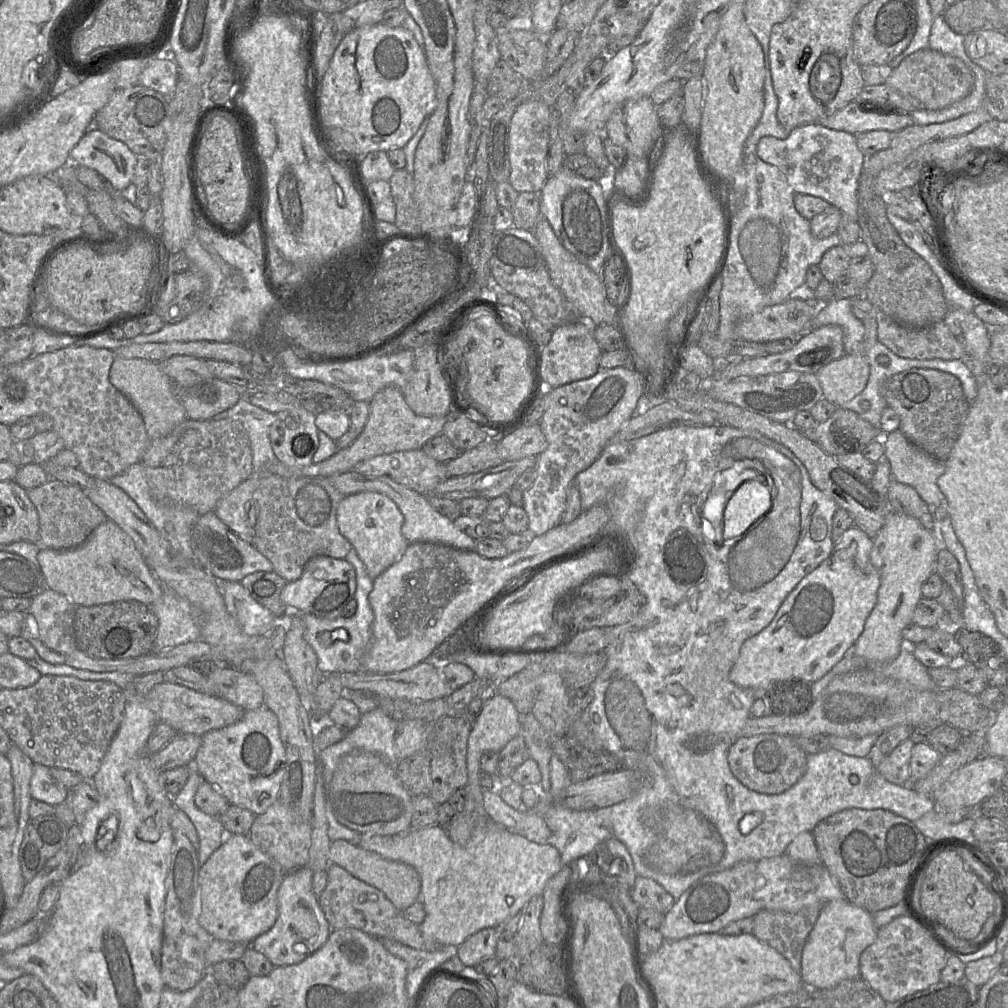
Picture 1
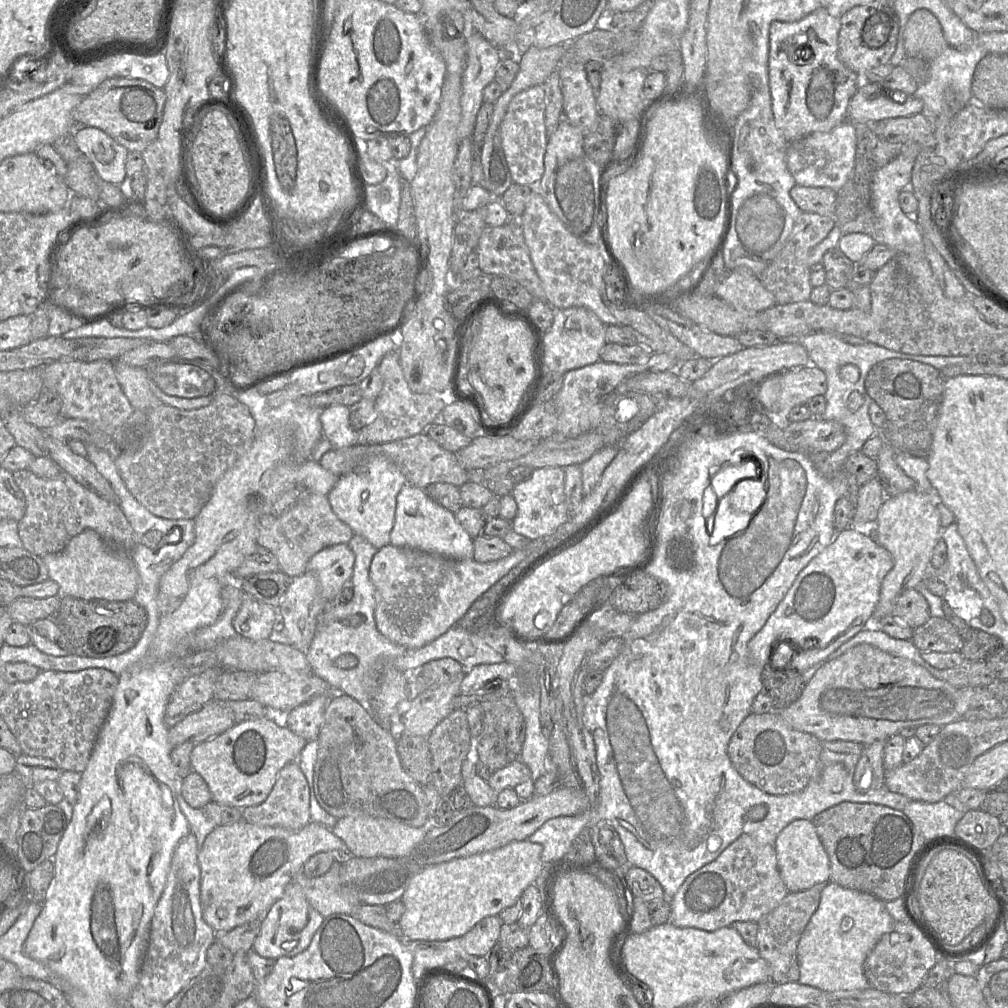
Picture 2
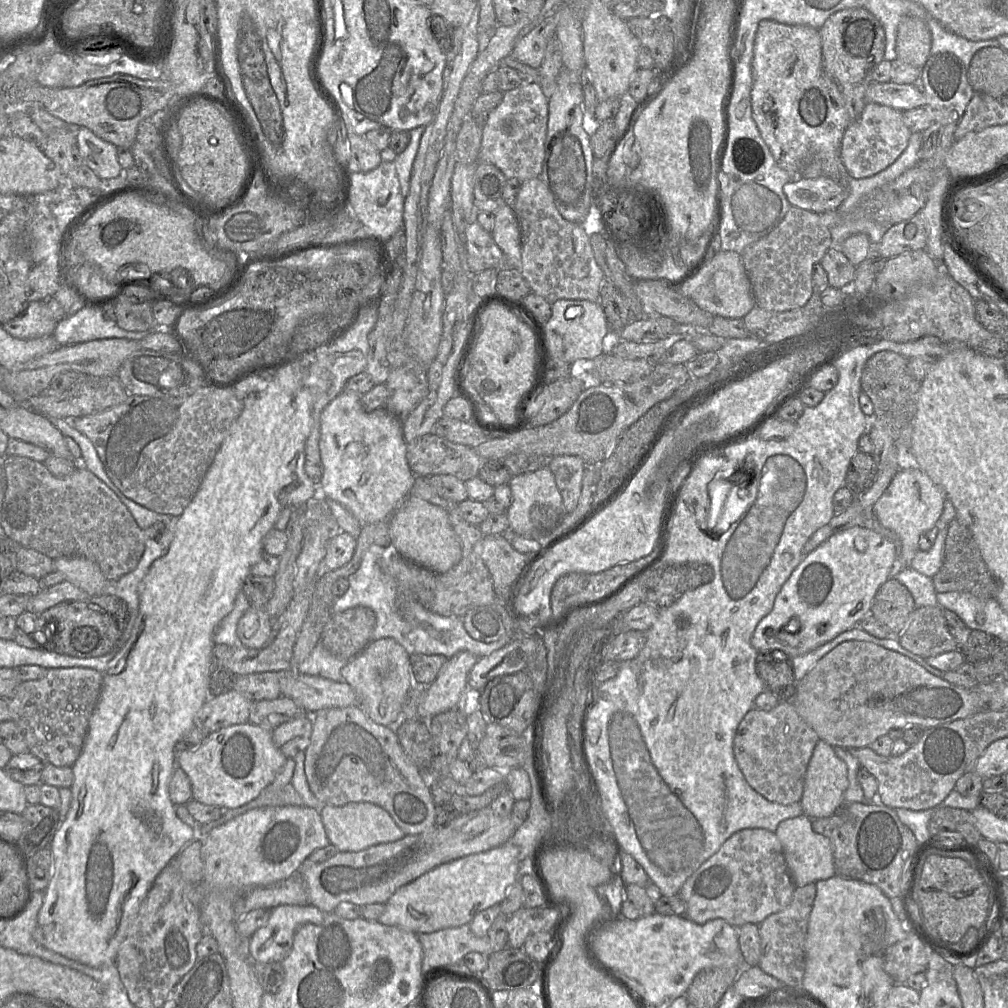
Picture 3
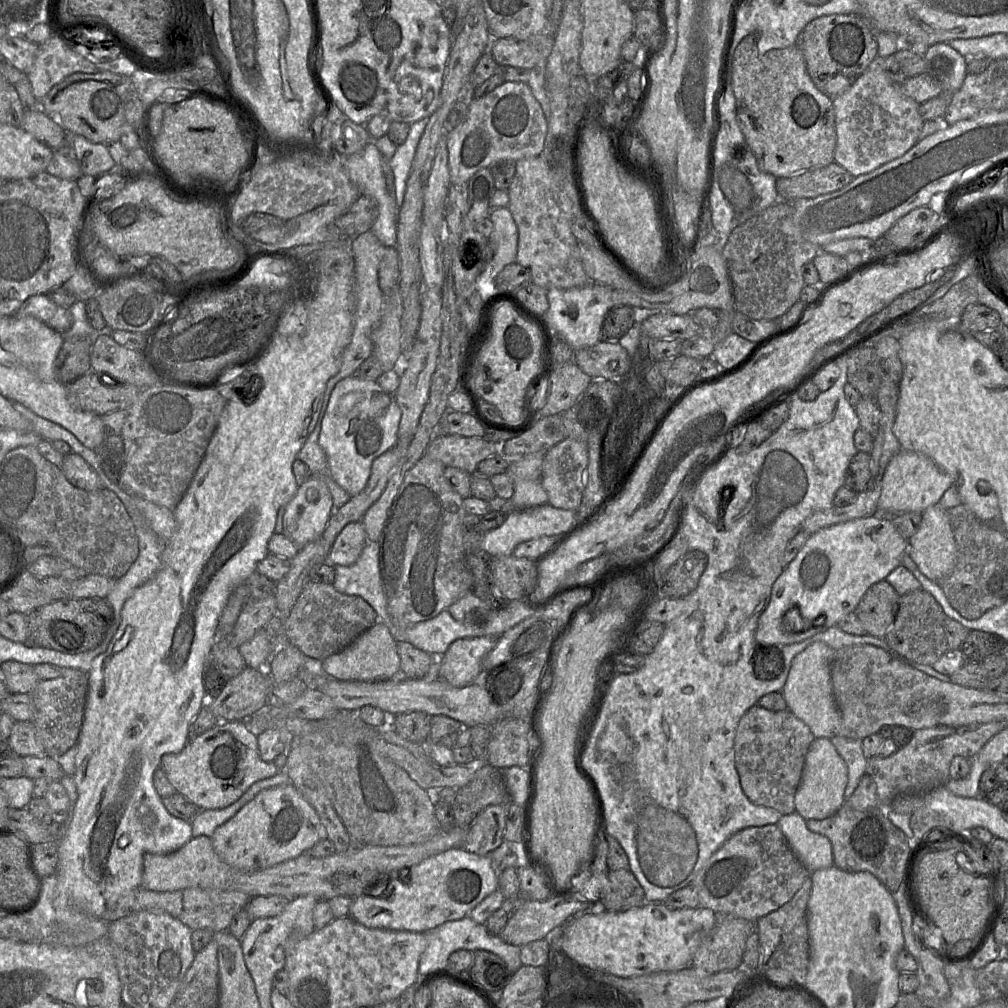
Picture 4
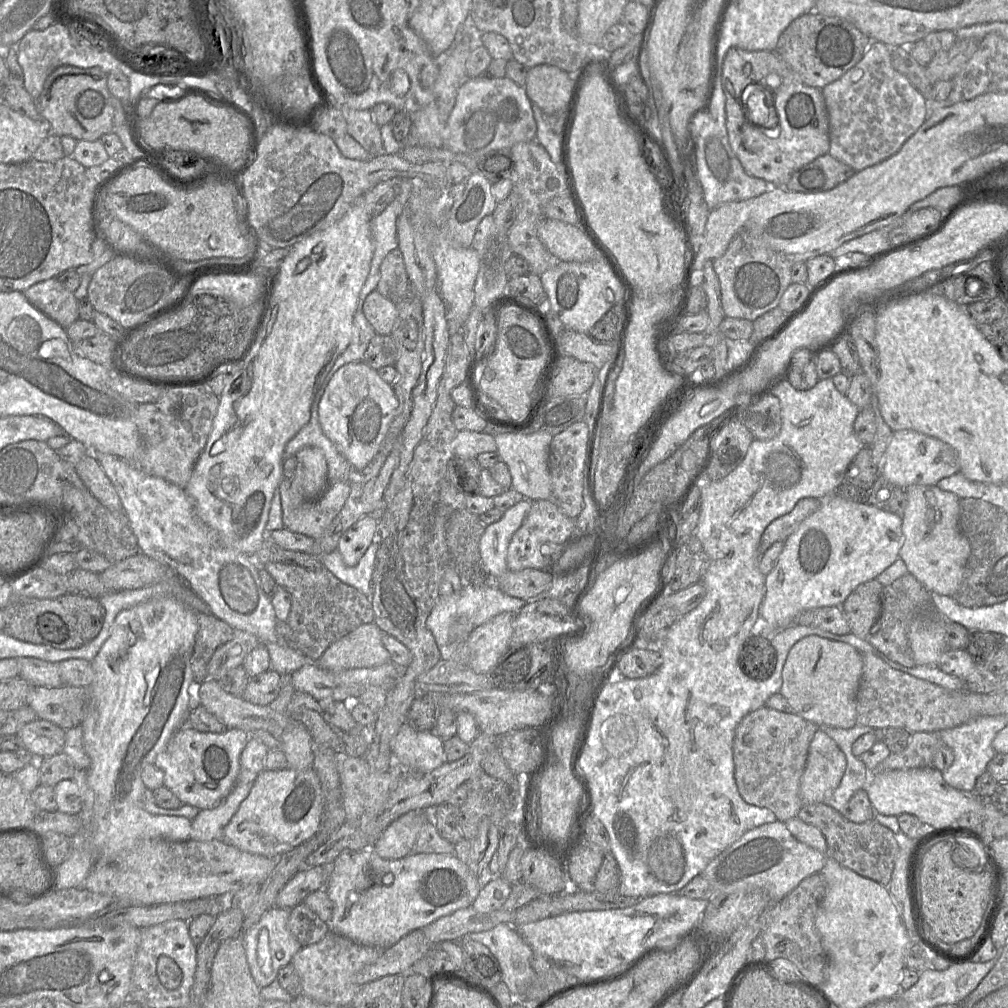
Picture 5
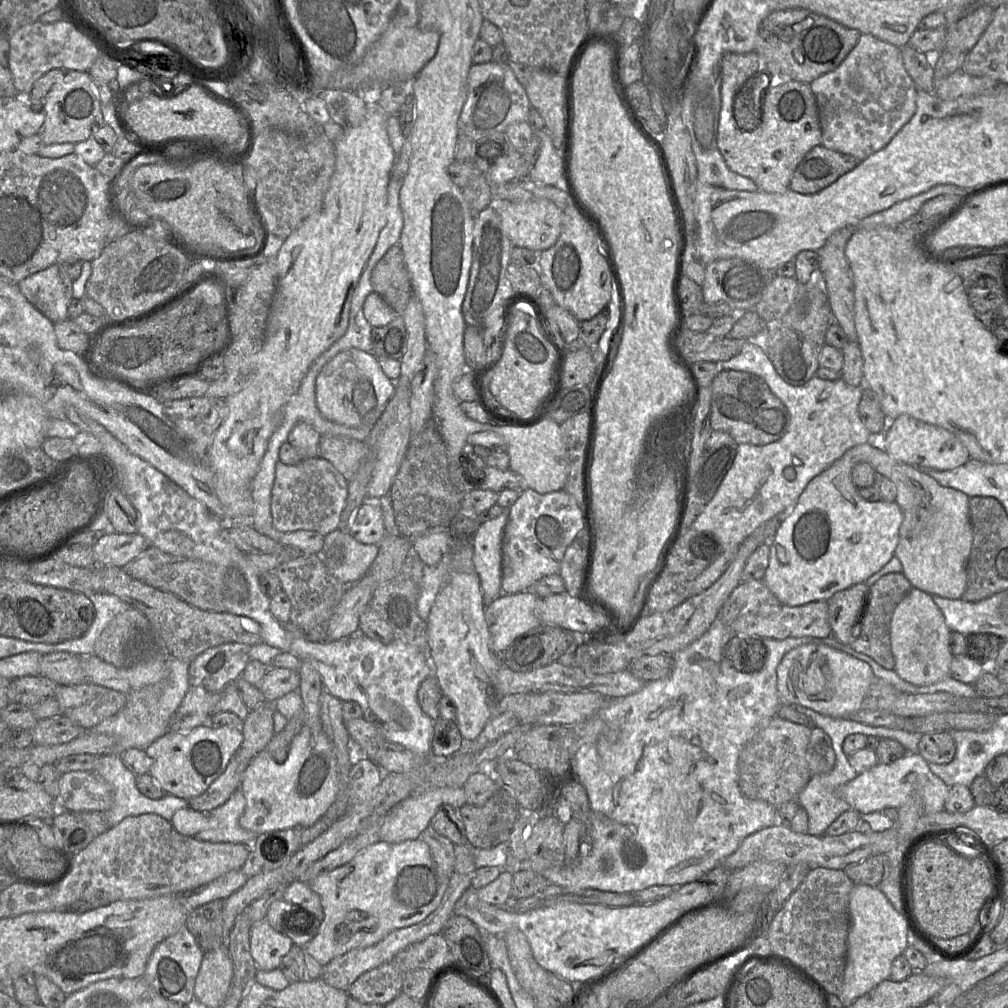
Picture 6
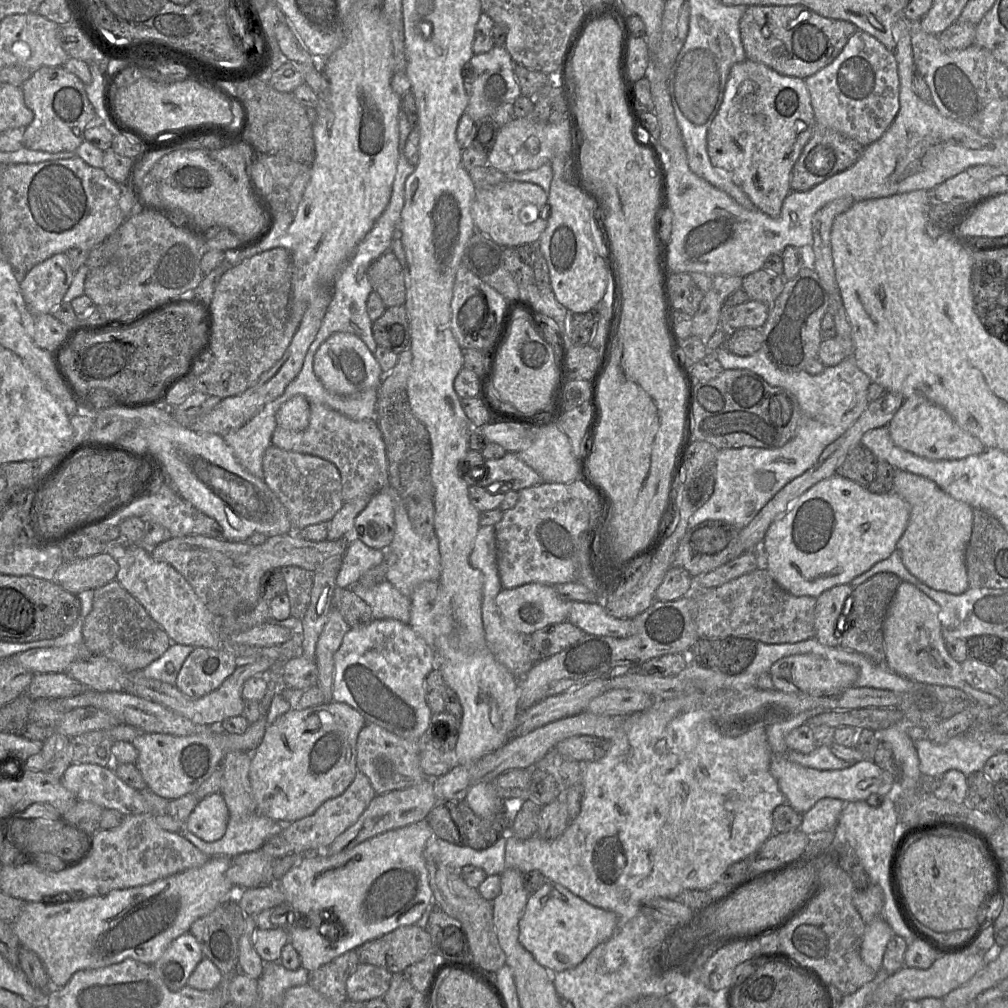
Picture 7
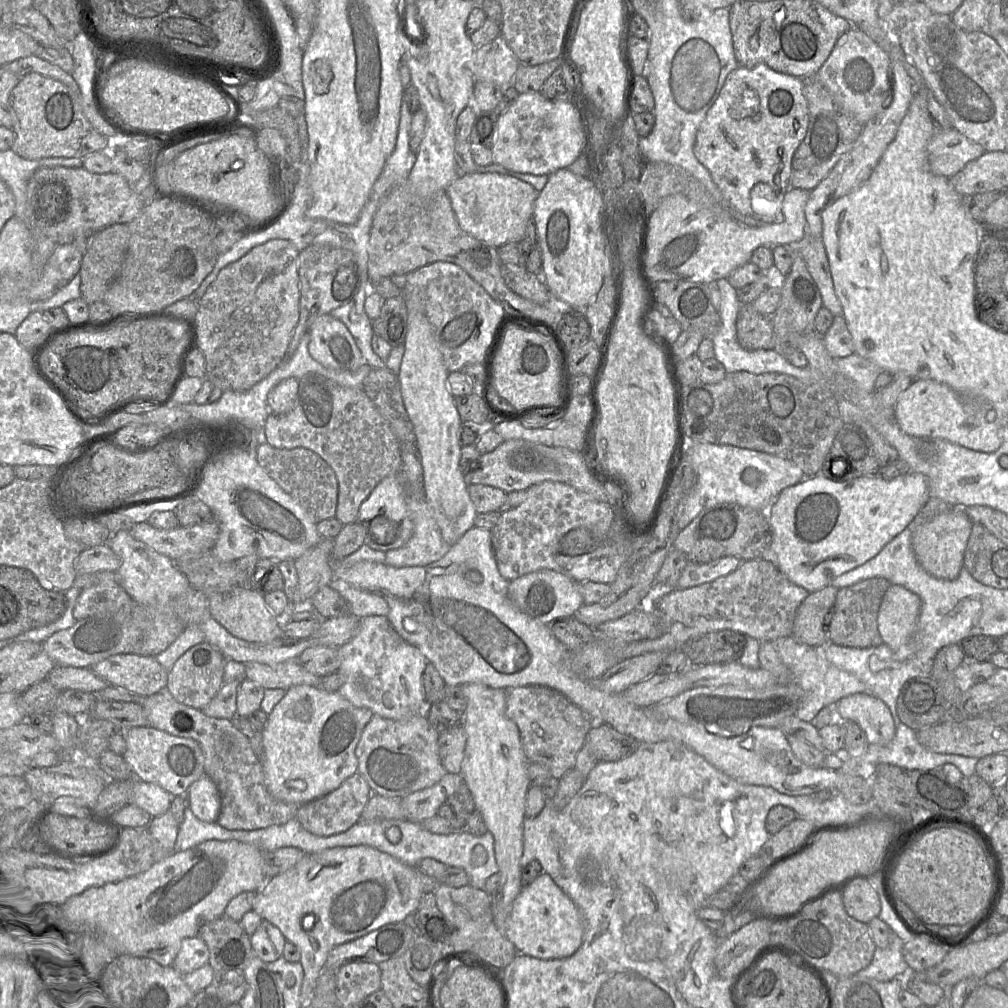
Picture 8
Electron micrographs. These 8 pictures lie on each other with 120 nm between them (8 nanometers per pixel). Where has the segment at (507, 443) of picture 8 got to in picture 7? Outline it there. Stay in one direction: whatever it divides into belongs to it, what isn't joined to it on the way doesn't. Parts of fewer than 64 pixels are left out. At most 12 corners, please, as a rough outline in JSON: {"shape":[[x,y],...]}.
{"shape":[[515,452],[472,470],[491,493],[519,492],[543,482]]}

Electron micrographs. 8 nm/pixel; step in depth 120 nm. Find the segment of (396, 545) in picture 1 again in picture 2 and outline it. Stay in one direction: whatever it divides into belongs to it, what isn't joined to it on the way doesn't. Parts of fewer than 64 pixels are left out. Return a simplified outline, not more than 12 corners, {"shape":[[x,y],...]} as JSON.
{"shape":[[367,457],[327,498],[379,550],[390,544],[406,484],[391,460]]}

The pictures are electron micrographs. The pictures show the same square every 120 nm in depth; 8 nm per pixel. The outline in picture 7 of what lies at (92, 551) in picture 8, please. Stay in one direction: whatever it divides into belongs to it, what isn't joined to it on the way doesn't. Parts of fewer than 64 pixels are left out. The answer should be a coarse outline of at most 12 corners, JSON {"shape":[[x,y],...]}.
{"shape":[[112,551],[64,562],[54,582],[77,595],[115,580]]}

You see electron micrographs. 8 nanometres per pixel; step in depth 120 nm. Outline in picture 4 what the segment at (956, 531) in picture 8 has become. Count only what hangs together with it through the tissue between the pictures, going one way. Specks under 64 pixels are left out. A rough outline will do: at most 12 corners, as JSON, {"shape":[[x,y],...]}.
{"shape":[[939,503],[922,512],[908,553],[930,580],[956,565],[948,514]]}

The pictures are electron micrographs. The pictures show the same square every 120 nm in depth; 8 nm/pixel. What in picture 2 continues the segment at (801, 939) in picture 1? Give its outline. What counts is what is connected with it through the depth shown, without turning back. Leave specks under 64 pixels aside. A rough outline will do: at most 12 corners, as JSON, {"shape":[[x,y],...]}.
{"shape":[[828,881],[789,892],[758,922],[776,984],[797,982],[797,946]]}

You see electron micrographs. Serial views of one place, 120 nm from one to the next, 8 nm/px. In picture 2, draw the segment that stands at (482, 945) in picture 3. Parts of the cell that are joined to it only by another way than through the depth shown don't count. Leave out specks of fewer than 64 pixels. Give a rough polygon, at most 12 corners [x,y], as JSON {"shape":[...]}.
{"shape":[[462,937],[402,939],[415,984],[426,969],[467,957]]}

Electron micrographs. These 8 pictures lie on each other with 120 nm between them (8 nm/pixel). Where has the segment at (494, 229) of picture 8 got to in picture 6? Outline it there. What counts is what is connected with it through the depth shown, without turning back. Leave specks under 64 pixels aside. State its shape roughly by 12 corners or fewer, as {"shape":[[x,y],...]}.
{"shape":[[547,199],[493,200],[514,246],[557,242],[563,210]]}

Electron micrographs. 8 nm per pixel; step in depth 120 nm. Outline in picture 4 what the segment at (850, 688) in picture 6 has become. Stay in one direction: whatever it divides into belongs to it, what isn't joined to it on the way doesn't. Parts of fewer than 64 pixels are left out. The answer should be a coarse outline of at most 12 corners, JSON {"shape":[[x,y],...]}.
{"shape":[[817,641],[792,660],[782,694],[816,738],[838,735],[836,650]]}

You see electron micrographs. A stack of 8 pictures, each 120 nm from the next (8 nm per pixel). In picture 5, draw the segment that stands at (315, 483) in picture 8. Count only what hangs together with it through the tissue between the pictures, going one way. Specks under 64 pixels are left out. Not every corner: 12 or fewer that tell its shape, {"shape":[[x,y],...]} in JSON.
{"shape":[[329,483],[295,505],[279,485],[284,528],[319,539],[344,506],[350,483]]}

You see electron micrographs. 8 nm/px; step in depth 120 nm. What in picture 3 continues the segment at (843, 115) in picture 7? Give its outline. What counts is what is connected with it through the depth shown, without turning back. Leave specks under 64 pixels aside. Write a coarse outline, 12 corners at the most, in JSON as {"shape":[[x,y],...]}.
{"shape":[[867,103],[843,134],[854,179],[892,165],[911,131],[902,112]]}

